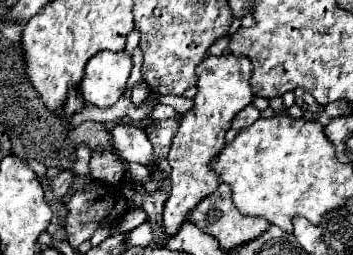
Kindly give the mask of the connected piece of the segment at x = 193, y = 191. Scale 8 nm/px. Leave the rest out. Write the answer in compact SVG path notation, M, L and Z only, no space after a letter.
M205 56L197 68L197 94L193 98L193 108L183 114L179 122L179 130L173 138L169 150L171 164L171 182L173 190L165 204L163 212L163 230L165 234L177 232L187 214L197 206L203 196L209 196L219 186L221 178L211 168L211 162L225 148L225 132L231 126L233 116L243 110L253 100L253 92L249 88L249 72L251 64L247 56Z

